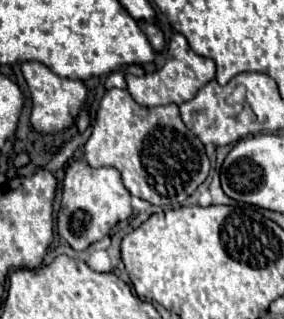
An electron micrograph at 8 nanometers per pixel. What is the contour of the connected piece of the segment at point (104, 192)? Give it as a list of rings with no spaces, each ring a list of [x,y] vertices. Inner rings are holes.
[[[75,162],[67,168],[63,180],[61,210],[57,216],[57,232],[73,250],[85,250],[93,242],[107,236],[117,222],[123,222],[129,216],[131,194],[123,186],[115,168],[91,168],[81,162]]]

